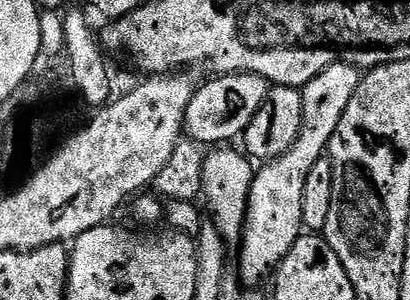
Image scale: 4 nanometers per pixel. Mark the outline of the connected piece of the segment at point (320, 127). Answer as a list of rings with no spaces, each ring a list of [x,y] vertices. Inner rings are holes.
[[[339,63],[330,65],[325,72],[319,73],[301,88],[301,132],[287,152],[272,162],[264,163],[256,171],[253,188],[250,190],[243,240],[237,247],[240,274],[238,277],[244,283],[255,284],[251,282],[259,282],[262,278],[270,279],[279,261],[287,255],[289,248],[293,248],[293,244],[304,231],[301,215],[306,177],[317,160],[324,157],[333,132],[336,131],[337,124],[340,123],[361,78],[358,67]]]

